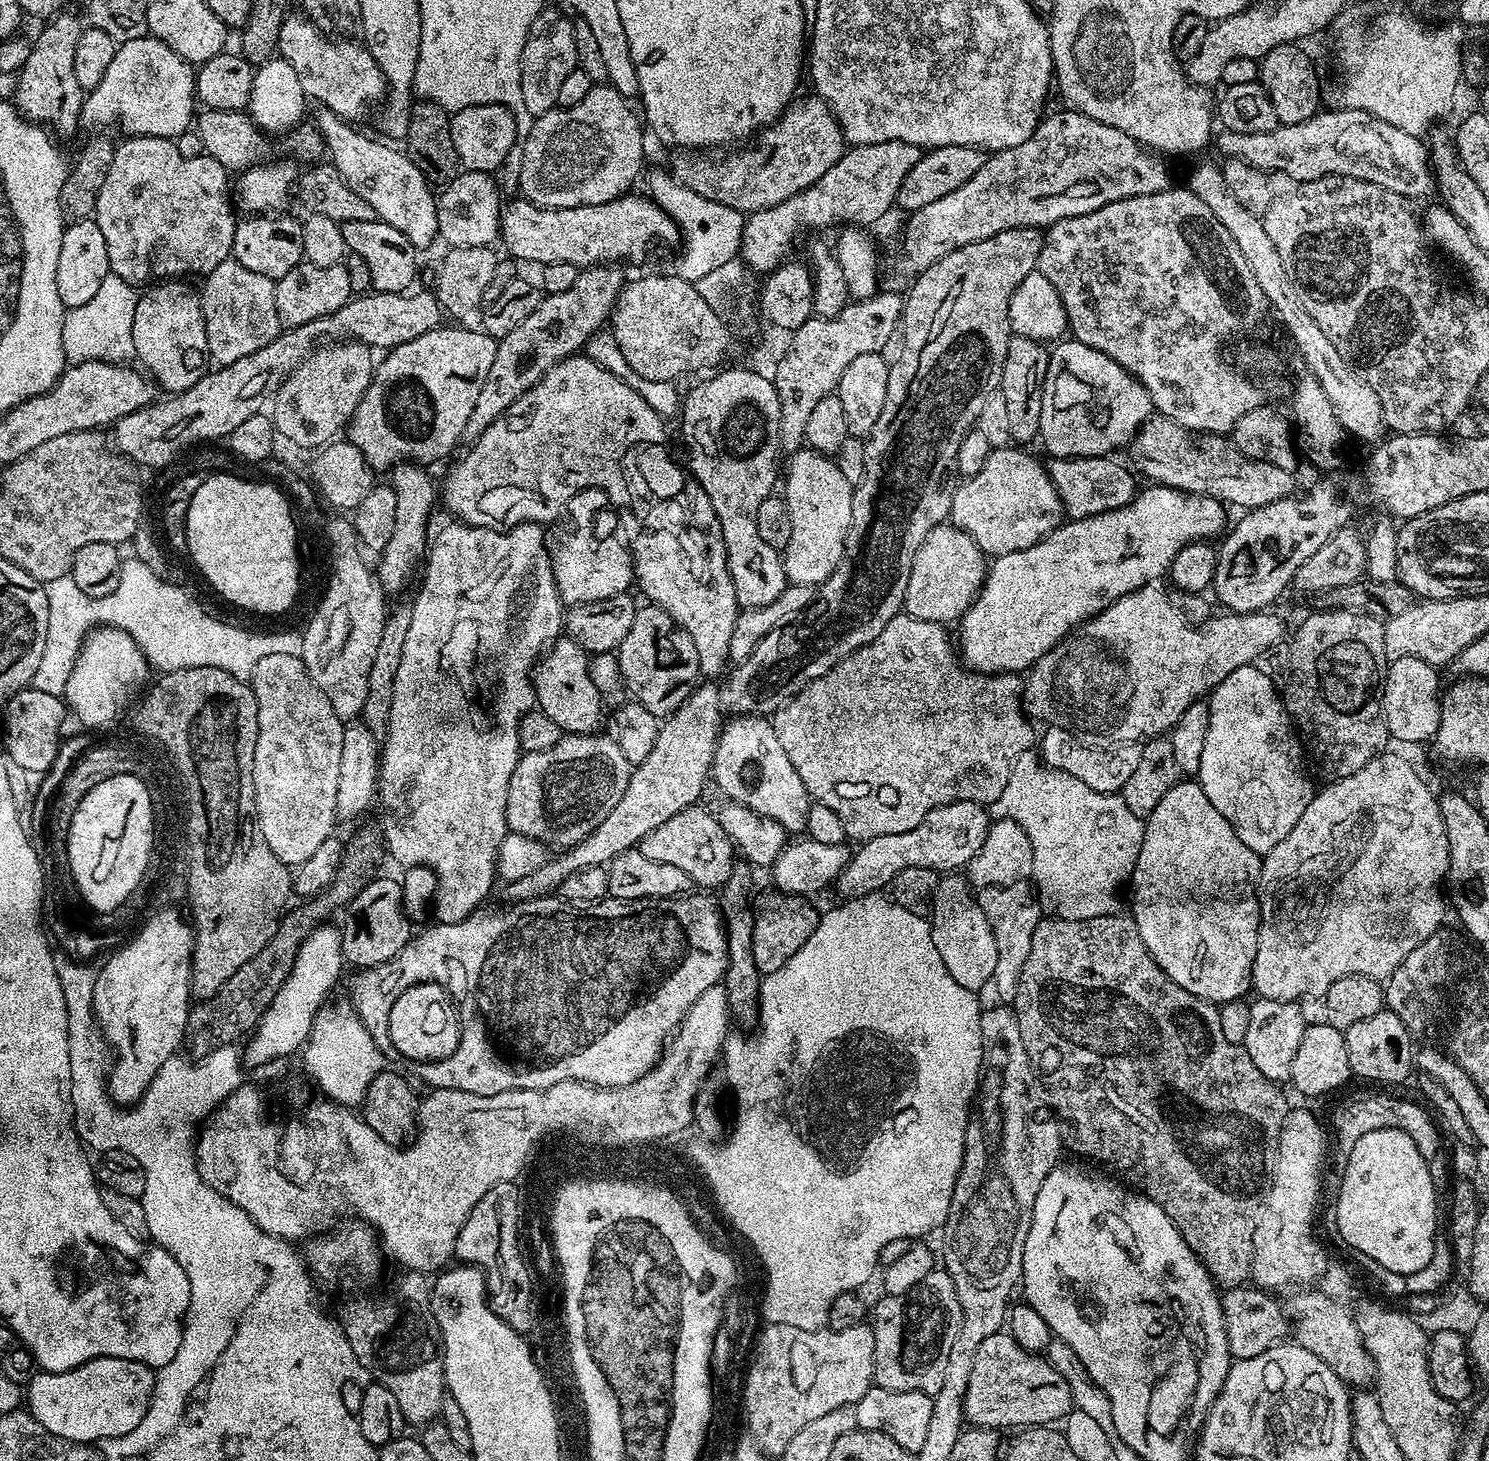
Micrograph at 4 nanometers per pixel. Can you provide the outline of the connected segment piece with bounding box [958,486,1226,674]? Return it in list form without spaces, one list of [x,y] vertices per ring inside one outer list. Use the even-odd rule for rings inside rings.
[[[1144,486],[1129,504],[1081,520],[1061,523],[1046,538],[1026,550],[1002,554],[989,563],[976,600],[958,621],[958,652],[965,668],[973,672],[1023,673],[1085,620],[1106,610],[1118,598],[1159,581],[1174,562],[1174,554],[1195,540],[1211,541],[1225,531],[1225,505],[1212,496],[1179,492],[1176,488]]]

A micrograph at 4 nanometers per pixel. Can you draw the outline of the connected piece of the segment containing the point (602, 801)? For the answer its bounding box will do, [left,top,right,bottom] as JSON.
[506,734,630,850]

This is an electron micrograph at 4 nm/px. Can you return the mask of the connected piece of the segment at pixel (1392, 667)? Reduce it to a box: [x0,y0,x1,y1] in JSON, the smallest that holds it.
[1384,658,1442,744]

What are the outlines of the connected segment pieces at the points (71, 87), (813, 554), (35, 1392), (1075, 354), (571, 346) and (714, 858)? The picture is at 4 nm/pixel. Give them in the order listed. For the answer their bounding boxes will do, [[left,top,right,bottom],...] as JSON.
[[14,10,86,137],[782,450,853,584],[26,1356,157,1445],[1039,338,1153,457],[464,264,626,439],[638,806,734,890]]

